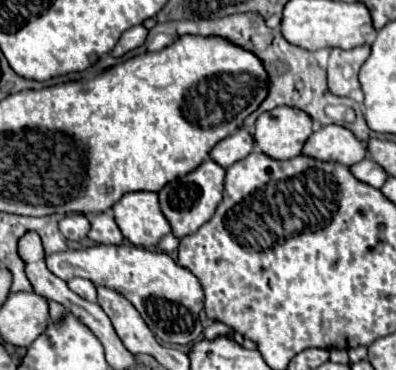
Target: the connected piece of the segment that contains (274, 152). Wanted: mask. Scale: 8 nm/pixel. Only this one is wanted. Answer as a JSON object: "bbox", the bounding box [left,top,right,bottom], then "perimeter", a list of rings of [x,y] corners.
{"bbox":[254,105,314,159],"perimeter":[[[282,105],[258,117],[254,141],[272,159],[292,159],[302,153],[312,133],[314,121],[308,113]]]}

